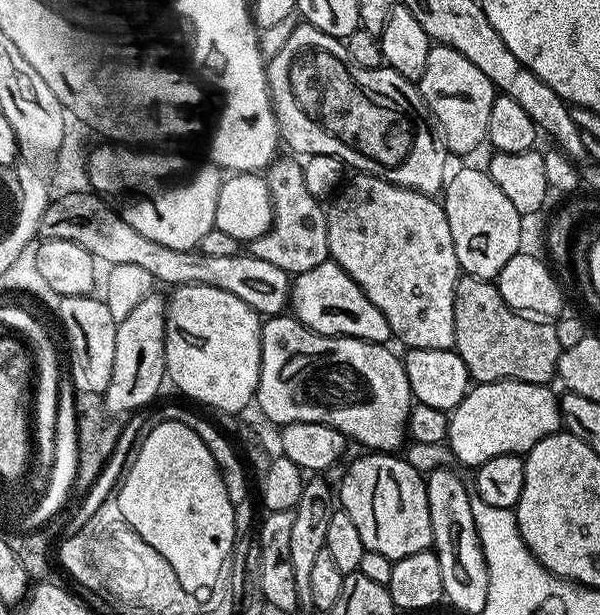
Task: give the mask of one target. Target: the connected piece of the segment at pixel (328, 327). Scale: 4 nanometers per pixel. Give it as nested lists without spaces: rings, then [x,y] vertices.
[[[327,260],[310,267],[310,271],[297,273],[290,281],[290,313],[308,329],[324,337],[353,337],[383,345],[393,340],[386,315],[366,299],[362,287],[342,271],[337,261]]]

